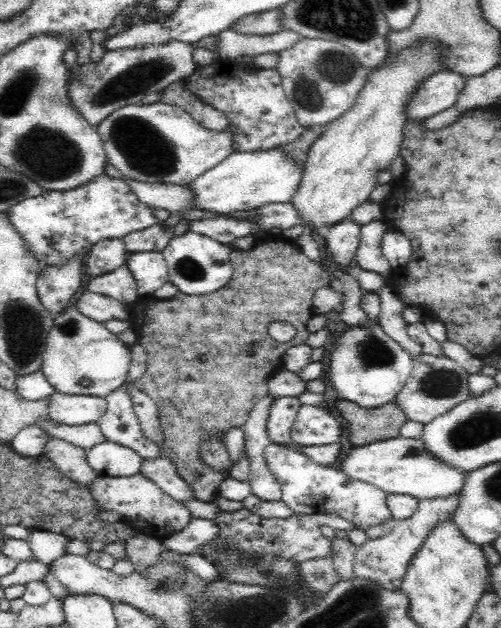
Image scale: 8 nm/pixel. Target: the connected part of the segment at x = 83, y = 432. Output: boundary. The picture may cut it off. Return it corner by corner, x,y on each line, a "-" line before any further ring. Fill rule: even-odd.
50,421
42,423
43,430
52,437
56,437
66,442
75,444
84,450
108,441
101,431
97,422
82,424
80,426
54,425

